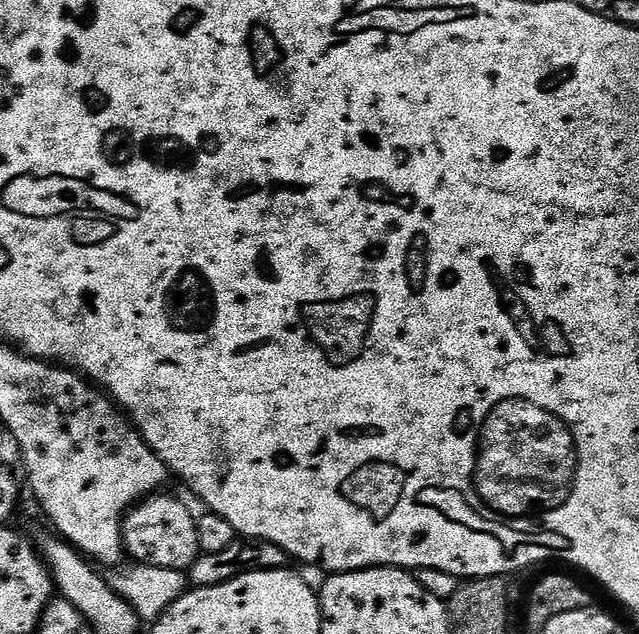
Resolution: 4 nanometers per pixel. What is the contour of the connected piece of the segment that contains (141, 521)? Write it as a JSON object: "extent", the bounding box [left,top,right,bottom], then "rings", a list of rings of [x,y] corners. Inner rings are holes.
{"extent":[123,495,201,571],"rings":[[[150,495],[126,513],[123,526],[126,554],[143,565],[187,571],[201,553],[197,517],[179,498],[161,496]]]}

